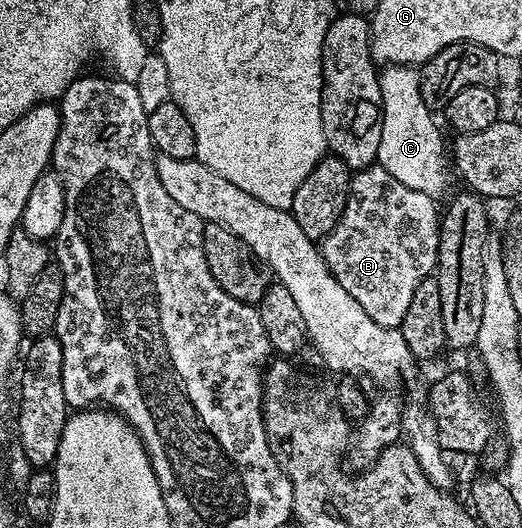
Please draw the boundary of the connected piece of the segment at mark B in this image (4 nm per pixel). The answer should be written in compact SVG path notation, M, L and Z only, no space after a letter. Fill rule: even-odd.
M378 164L358 171L351 179L351 195L345 204L345 212L337 228L323 239L321 253L341 288L345 288L345 292L349 292L377 324L398 328L405 308L409 308L409 300L413 300L413 292L417 292L417 284L438 267L441 210L435 207L435 202L432 195L401 184L401 180L389 176L389 172Z

